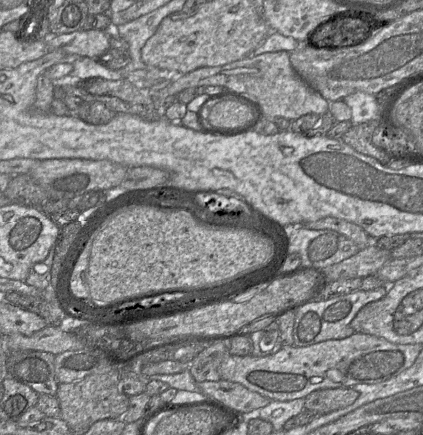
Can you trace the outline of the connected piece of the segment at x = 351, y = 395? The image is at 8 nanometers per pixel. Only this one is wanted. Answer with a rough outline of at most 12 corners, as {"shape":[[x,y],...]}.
{"shape":[[327,388],[304,398],[304,408],[323,415],[351,405],[353,388]]}

